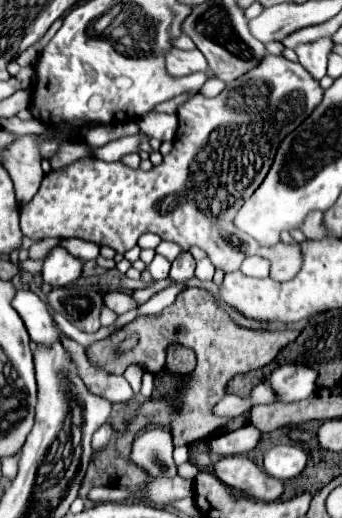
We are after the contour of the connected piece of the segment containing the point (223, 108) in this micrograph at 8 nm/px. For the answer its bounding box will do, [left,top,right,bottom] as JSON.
[21,54,323,272]

